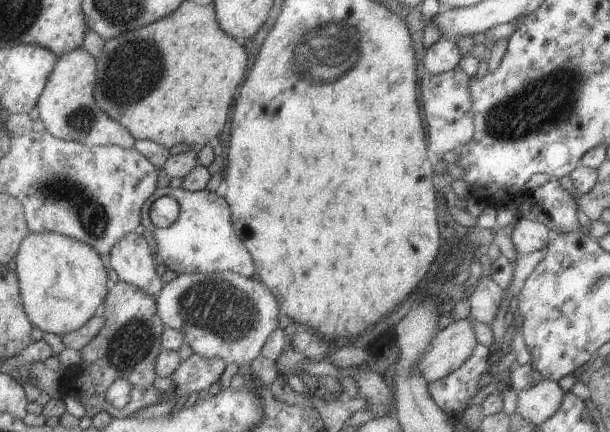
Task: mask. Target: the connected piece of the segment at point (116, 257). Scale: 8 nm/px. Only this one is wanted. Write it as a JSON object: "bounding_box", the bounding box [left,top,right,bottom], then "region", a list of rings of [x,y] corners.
{"bounding_box":[109,232,163,297],"region":[[[135,232],[123,235],[109,251],[109,266],[120,281],[131,283],[147,295],[156,297],[163,289],[161,277],[155,272],[155,257],[147,241]]]}

